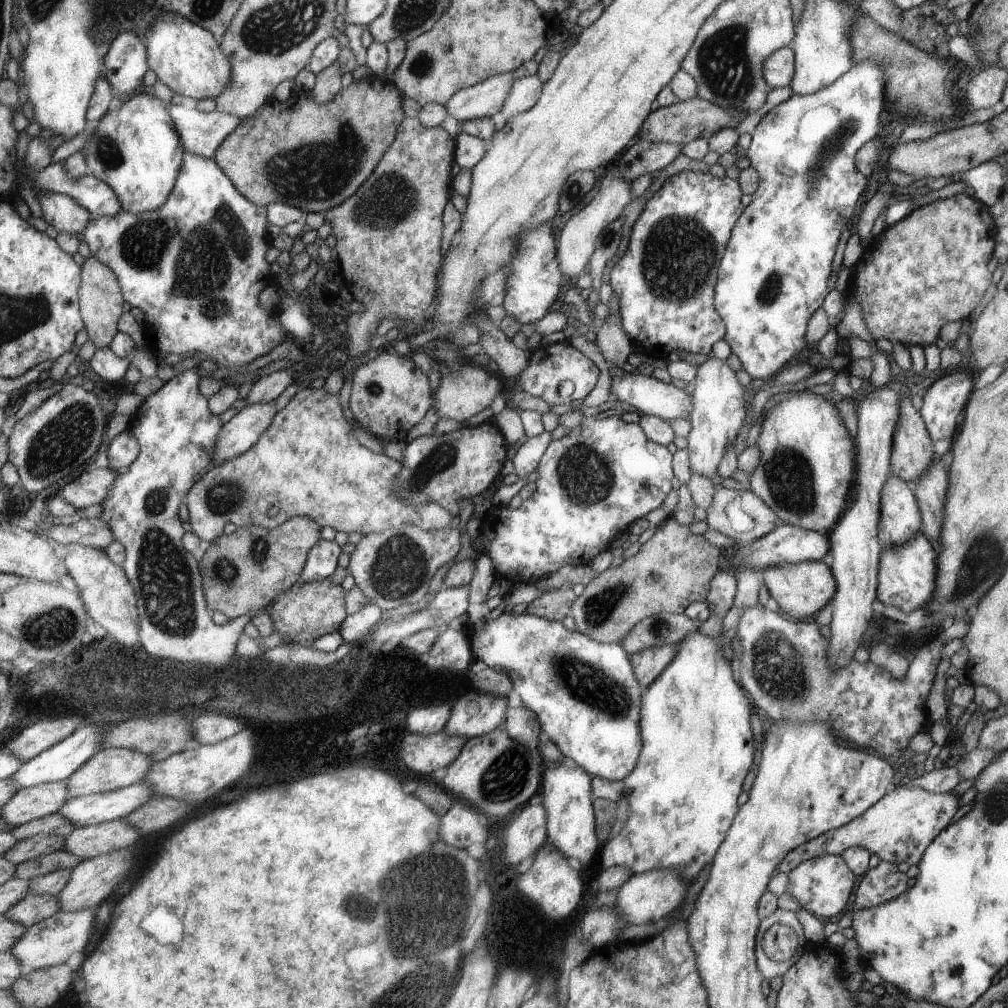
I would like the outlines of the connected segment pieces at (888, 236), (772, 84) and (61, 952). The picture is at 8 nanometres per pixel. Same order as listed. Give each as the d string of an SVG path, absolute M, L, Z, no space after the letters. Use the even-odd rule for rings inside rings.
M959 193L950 198L938 199L930 204L915 207L902 220L895 222L893 225L886 225L880 234L873 236L863 246L860 260L851 268L849 288L845 292L845 304L846 298L860 303L865 324L870 336L875 341L884 338L884 340L889 340L892 343L900 343L906 346L918 345L925 347L926 345L936 345L936 341L940 338L940 326L944 326L944 324L954 320L968 320L972 311L980 305L980 300L986 294L988 286L992 284L992 272L988 269L988 262L990 262L994 247L997 244L995 241L997 229L998 227L994 224L991 217L989 206L980 202L975 196L968 196L966 193Z
M791 45L771 54L764 64L765 81L770 89L791 86L795 71L795 52Z
M94 908L80 909L73 913L60 910L37 925L28 927L26 934L18 939L11 951L25 971L55 967L66 963L72 952L88 952L86 944L90 940L92 926L94 926Z

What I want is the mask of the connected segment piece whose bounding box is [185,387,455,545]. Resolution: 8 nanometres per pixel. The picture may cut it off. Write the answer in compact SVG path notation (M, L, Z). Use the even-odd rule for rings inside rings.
M301 387L284 409L277 412L273 424L252 449L214 465L198 479L197 484L185 494L185 504L190 512L192 532L205 545L222 536L228 522L237 528L261 526L272 530L292 517L301 516L314 519L323 527L332 526L336 531L347 532L351 537L381 533L406 525L430 530L449 526L455 516L440 504L407 505L397 497L393 491L393 482L397 481L402 463L385 454L374 454L358 444L352 426L342 414L338 397L339 394L330 394L324 388Z

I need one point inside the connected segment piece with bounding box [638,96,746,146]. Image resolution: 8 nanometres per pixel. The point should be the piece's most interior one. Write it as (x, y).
(680, 123)

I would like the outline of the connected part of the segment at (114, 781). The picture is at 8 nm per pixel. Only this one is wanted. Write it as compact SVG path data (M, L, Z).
M102 749L86 761L76 773L66 779L71 796L81 797L89 794L115 791L134 783L140 783L152 768L155 760L148 755L128 749Z

